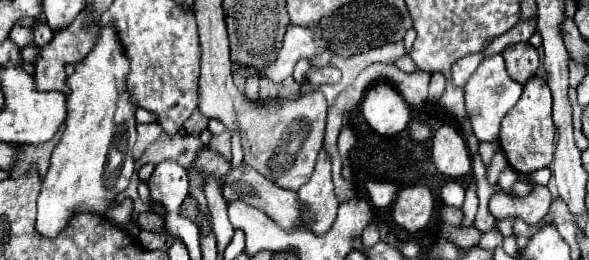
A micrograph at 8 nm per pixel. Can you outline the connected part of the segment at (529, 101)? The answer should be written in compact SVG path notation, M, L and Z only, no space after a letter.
M533 76L523 86L519 102L507 112L501 122L499 142L505 158L517 172L533 172L537 168L549 166L555 150L555 126L551 120L551 92L543 78Z

